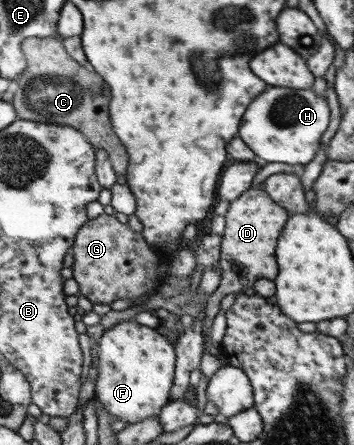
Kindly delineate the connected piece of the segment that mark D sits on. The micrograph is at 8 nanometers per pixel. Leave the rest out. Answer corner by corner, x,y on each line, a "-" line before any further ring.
249,189
237,201
229,205
225,230
221,236
220,263
222,278
220,286
212,293
207,305
207,317
213,319
219,311
219,301
229,293
251,292
259,277
275,279
275,245
285,222
291,213
273,202
263,189

